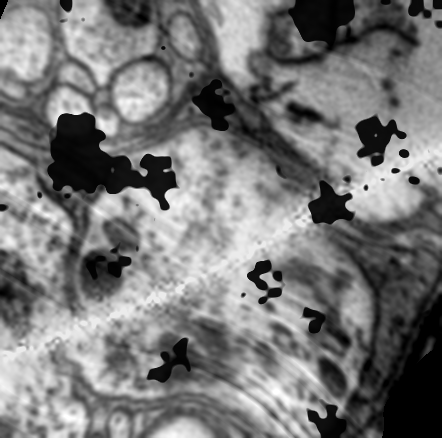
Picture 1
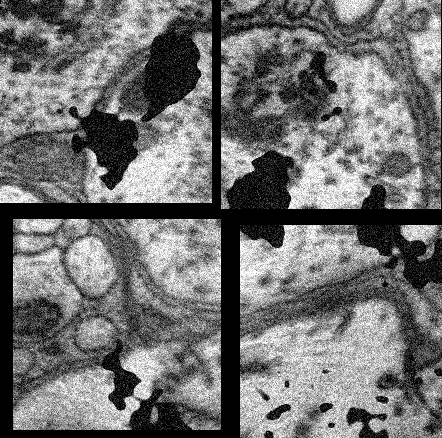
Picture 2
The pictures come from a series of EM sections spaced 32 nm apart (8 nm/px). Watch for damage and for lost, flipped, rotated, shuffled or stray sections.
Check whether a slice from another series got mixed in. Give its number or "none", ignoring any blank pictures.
none

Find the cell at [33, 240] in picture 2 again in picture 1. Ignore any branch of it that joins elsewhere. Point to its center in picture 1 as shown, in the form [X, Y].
[72, 74]

